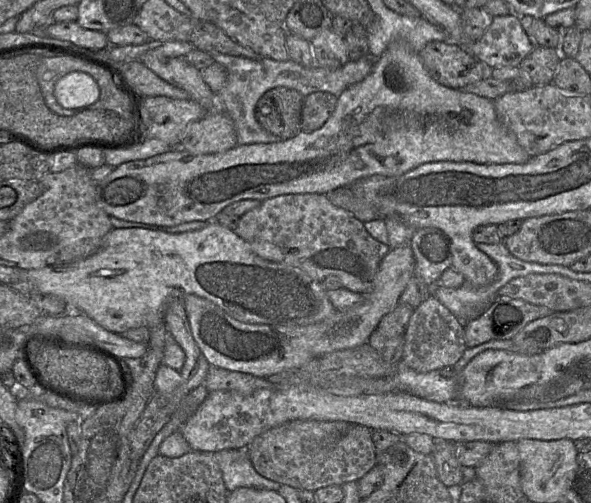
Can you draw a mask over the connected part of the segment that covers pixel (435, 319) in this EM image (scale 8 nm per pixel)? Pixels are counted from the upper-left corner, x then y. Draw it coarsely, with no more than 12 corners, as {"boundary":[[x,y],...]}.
{"boundary":[[434,295],[414,310],[400,362],[419,373],[455,365],[464,325]]}

